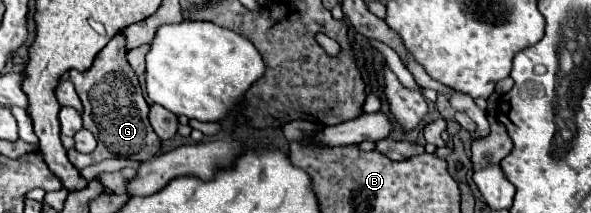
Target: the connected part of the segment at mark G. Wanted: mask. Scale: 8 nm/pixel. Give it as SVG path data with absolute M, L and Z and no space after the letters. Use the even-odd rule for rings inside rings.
M121 33L115 35L99 51L89 71L85 73L71 71L69 79L73 81L77 95L83 101L83 127L89 129L97 139L97 147L89 155L79 153L77 149L67 149L67 157L77 169L99 163L103 159L117 159L117 157L125 157L131 161L149 161L159 153L161 139L157 137L157 133L153 131L147 119L149 105L143 99L137 75L127 63L127 51L123 47ZM103 139L105 139L105 145L103 145Z

